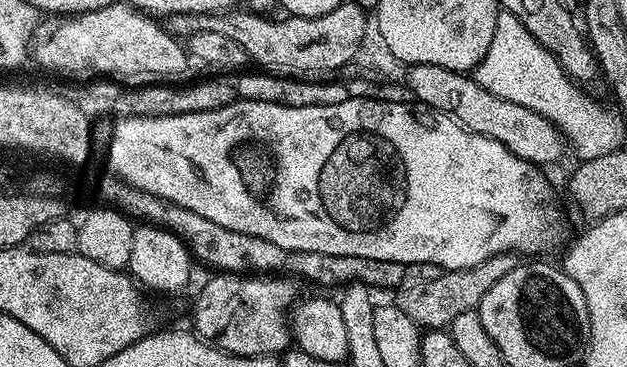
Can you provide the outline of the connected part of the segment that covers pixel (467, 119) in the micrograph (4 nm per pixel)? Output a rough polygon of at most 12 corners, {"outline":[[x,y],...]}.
{"outline":[[439,64],[409,66],[420,105],[548,168],[567,154],[551,120]]}

